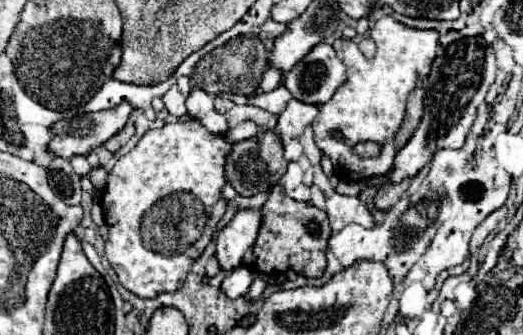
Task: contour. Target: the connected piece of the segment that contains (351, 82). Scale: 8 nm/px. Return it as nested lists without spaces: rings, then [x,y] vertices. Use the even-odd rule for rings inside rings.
[[[383,16],[375,22],[369,34],[377,44],[377,52],[371,60],[361,54],[353,40],[341,38],[333,42],[339,60],[347,68],[347,82],[319,108],[317,118],[311,122],[315,144],[333,162],[335,176],[341,182],[363,182],[363,178],[385,174],[391,168],[395,158],[393,138],[405,116],[405,100],[409,92],[417,88],[417,82],[430,73],[431,62],[437,58],[437,30],[417,30],[397,22],[393,16]],[[359,142],[381,144],[381,154],[361,158],[353,150]]]

